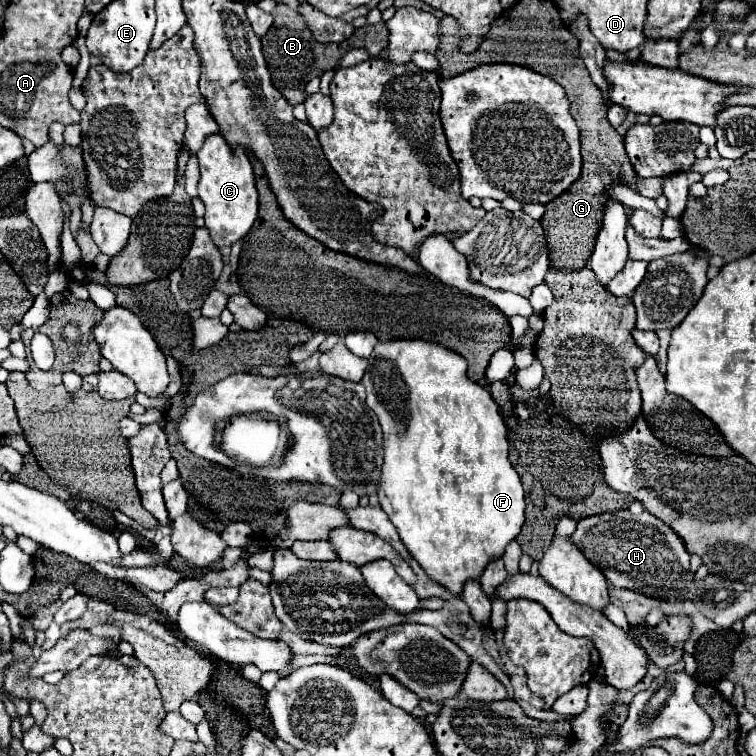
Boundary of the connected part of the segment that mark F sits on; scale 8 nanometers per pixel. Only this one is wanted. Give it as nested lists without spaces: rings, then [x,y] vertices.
[[[395,339],[395,341],[385,341],[377,343],[371,357],[369,357],[369,367],[367,373],[361,381],[367,389],[367,405],[375,411],[383,437],[385,437],[385,461],[383,461],[383,479],[379,487],[379,501],[381,509],[389,515],[391,523],[397,527],[401,541],[409,549],[409,553],[419,561],[419,565],[427,571],[427,575],[441,585],[445,585],[449,591],[455,595],[461,595],[463,583],[467,579],[477,579],[483,573],[483,567],[493,559],[501,557],[507,543],[517,537],[521,531],[521,525],[525,521],[525,499],[523,499],[523,487],[517,471],[513,469],[509,461],[509,443],[507,443],[507,427],[503,423],[503,417],[499,415],[499,407],[489,395],[489,391],[477,383],[473,383],[467,377],[467,361],[459,357],[457,353],[451,353],[451,349],[443,349],[441,345],[435,345],[431,341],[407,341],[407,339]]]

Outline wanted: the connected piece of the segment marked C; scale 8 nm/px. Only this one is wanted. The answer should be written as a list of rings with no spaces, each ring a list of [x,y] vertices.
[[[221,135],[207,137],[201,151],[197,153],[199,159],[199,197],[205,205],[205,227],[211,233],[211,239],[217,247],[227,247],[241,241],[257,219],[257,187],[253,167],[241,147],[231,147],[223,141]]]

